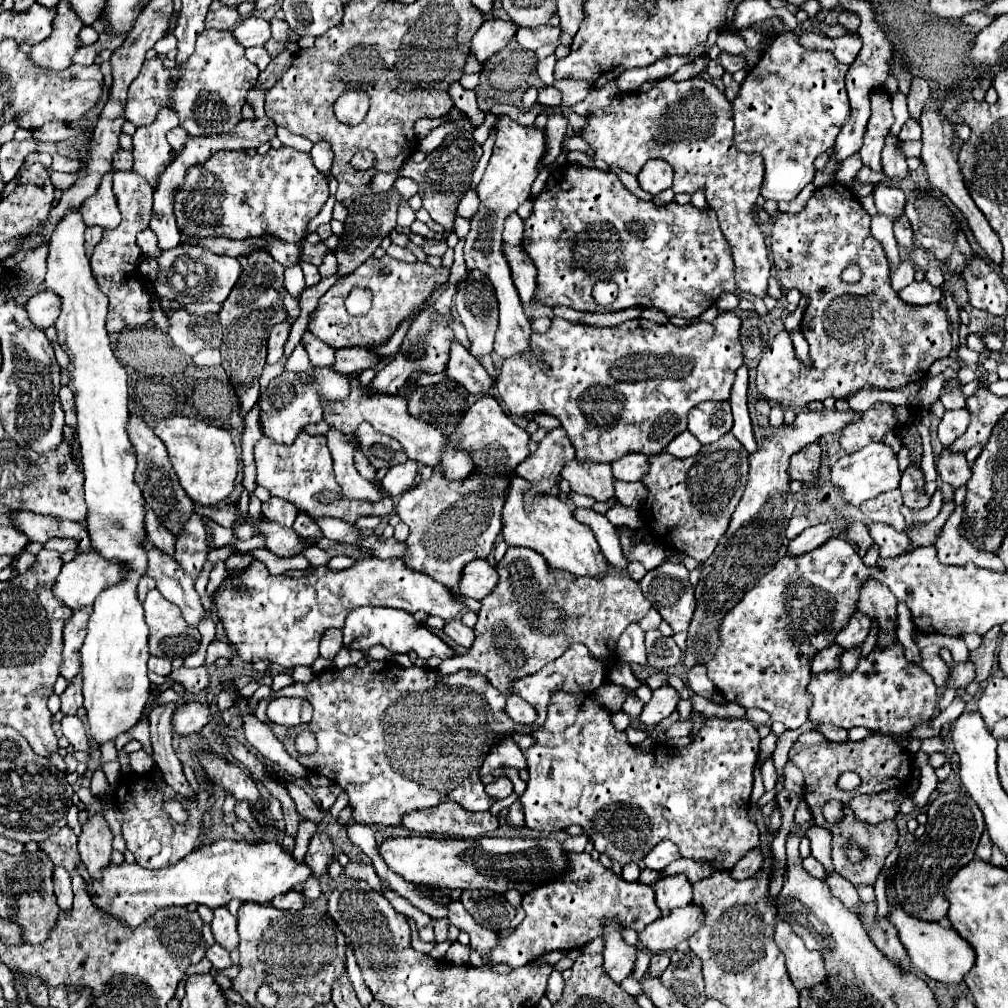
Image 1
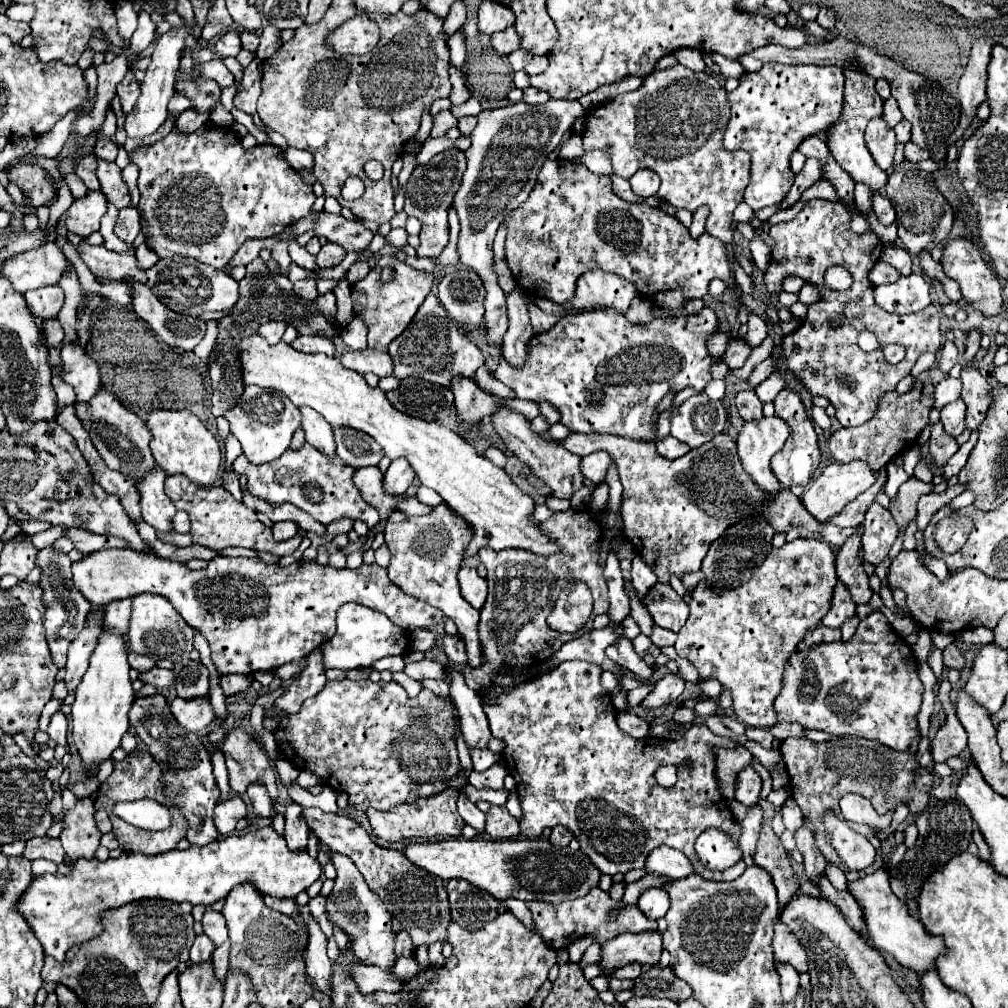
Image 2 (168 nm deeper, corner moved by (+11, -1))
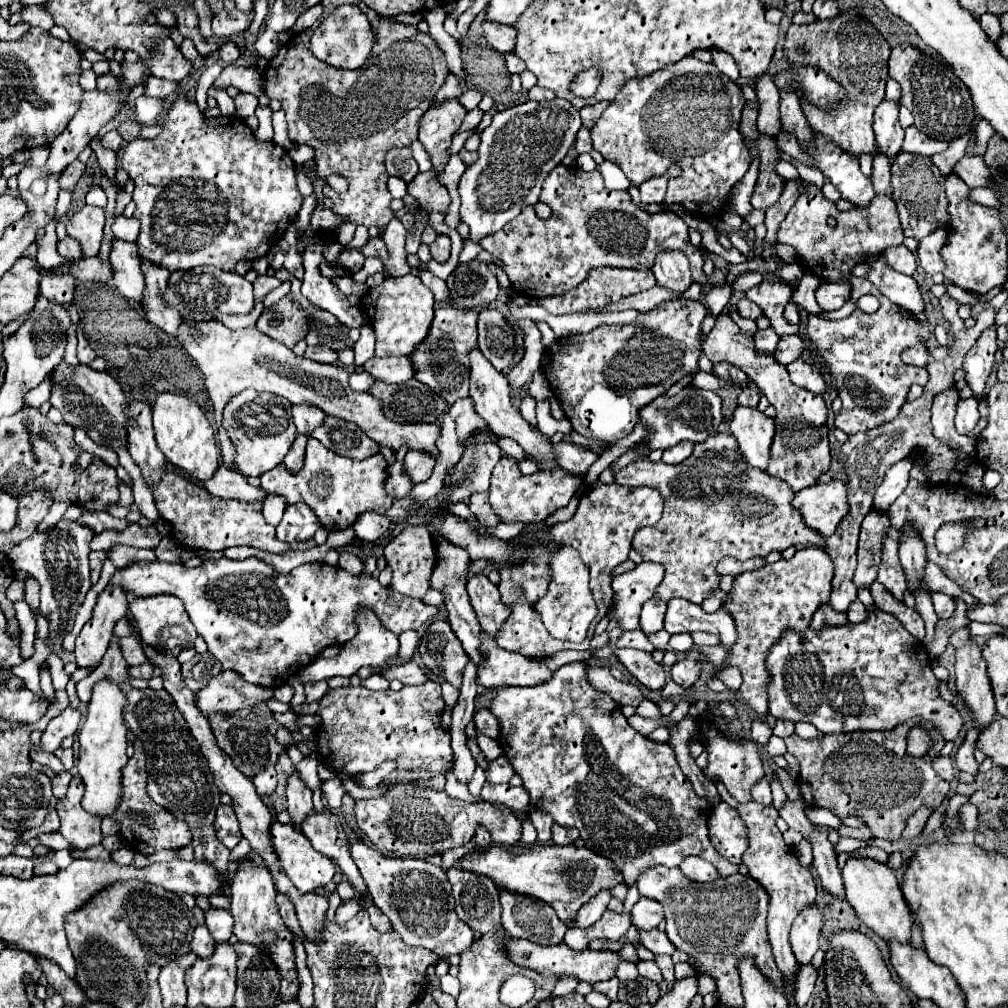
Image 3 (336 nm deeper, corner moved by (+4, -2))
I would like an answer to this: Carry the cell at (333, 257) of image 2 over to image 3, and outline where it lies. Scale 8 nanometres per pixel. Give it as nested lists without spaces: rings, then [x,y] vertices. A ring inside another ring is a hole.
[[[343,249],[339,263],[349,267],[353,273],[357,273],[365,263],[365,255],[361,251],[357,251],[357,249]]]

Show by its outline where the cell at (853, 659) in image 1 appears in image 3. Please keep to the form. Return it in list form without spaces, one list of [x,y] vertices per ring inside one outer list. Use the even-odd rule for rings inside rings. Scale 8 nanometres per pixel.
[[[853,601],[851,609],[847,609],[847,617],[849,617],[851,623],[861,623],[861,621],[865,621],[865,617],[867,617],[865,605],[863,605],[861,601]]]

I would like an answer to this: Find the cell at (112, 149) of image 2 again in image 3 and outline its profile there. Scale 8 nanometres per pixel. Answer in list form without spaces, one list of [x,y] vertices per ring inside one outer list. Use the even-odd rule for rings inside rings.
[[[115,129],[107,131],[107,133],[101,137],[101,145],[103,145],[103,147],[107,147],[107,149],[117,151],[117,149],[119,149],[119,145],[121,145],[121,135],[119,135],[119,131],[115,131]]]

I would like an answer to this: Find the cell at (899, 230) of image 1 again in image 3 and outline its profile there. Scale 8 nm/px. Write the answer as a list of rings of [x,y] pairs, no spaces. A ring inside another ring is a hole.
[[[877,153],[873,157],[873,175],[871,175],[871,181],[875,185],[875,191],[879,195],[883,193],[889,193],[889,179],[891,179],[891,173],[889,173],[889,167],[891,167],[891,161],[887,157],[883,157],[883,153]]]

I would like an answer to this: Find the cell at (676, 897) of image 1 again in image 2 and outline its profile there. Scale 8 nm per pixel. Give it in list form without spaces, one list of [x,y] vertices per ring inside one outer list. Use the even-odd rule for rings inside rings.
[[[648,888],[640,898],[638,898],[638,906],[642,908],[642,912],[648,918],[662,918],[666,916],[668,908],[670,908],[670,900],[668,900],[668,892],[664,888]]]

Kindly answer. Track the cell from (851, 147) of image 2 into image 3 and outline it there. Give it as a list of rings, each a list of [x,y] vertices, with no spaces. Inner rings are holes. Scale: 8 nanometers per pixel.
[[[849,9],[833,17],[833,21],[815,21],[809,25],[793,25],[787,29],[783,43],[783,57],[791,63],[791,69],[799,69],[803,65],[819,67],[829,77],[839,81],[845,89],[843,101],[835,105],[835,109],[819,109],[817,105],[801,105],[801,111],[811,125],[813,131],[829,135],[837,145],[853,153],[855,157],[863,153],[875,155],[875,137],[873,137],[873,111],[885,99],[885,79],[887,79],[887,59],[889,59],[889,43],[883,35],[871,25],[867,17],[863,17],[857,9]],[[797,45],[807,45],[809,53],[797,53]]]

